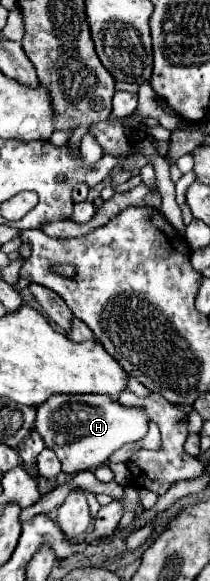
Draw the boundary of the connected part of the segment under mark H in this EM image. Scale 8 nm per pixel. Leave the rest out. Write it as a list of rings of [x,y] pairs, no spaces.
[[[53,395],[37,407],[35,425],[45,445],[61,459],[63,473],[75,475],[107,463],[109,455],[125,443],[143,439],[147,421],[149,419],[141,409],[127,409],[107,395]]]

